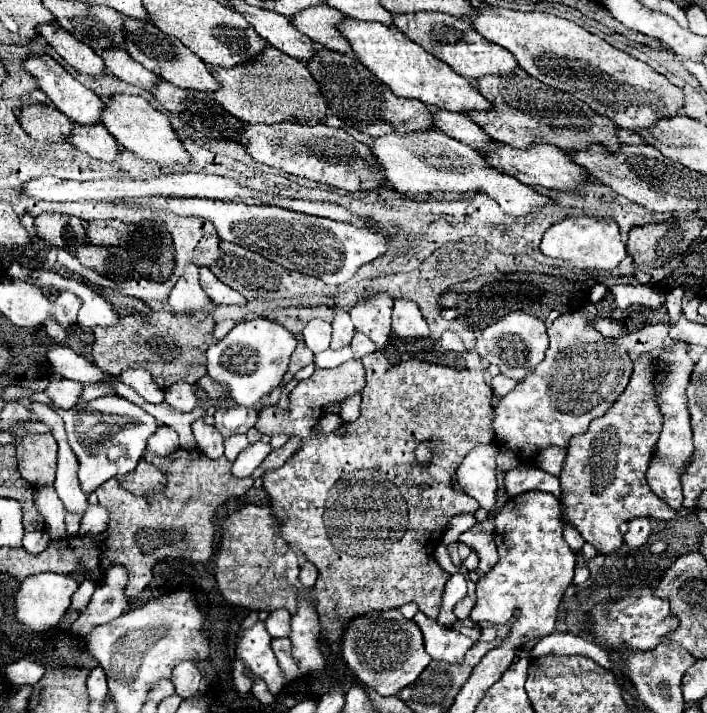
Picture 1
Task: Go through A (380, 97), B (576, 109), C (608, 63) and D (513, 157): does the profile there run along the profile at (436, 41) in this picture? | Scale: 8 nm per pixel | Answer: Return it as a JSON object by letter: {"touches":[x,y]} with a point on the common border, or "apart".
{"A":"apart","B":{"touches":[493,74]},"C":{"touches":[494,42]},"D":"apart"}

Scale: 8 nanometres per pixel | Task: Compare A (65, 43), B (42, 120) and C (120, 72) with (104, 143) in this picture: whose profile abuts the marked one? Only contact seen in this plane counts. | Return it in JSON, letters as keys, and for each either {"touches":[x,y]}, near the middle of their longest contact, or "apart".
{"A":"apart","B":{"touches":[70,131]},"C":"apart"}

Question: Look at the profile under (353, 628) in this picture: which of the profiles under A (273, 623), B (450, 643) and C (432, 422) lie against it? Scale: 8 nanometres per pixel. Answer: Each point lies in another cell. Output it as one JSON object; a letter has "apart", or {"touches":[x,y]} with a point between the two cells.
{"A":"apart","B":{"touches":[423,638]},"C":{"touches":[358,615]}}

